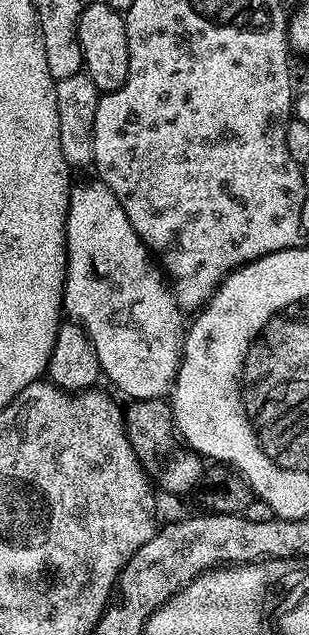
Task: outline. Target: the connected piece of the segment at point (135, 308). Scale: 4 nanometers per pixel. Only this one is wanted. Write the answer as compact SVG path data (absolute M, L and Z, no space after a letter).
M91 179L82 181L73 186L70 190L70 202L68 203L68 215L66 216L66 290L62 293L62 303L65 312L74 318L86 330L87 335L92 339L94 350L98 356L98 364L101 372L119 389L127 393L127 398L143 401L153 397L165 398L171 392L172 386L178 375L178 367L182 363L182 350L184 348L184 321L182 325L183 310L178 308L173 292L164 280L164 273L156 264L146 244L136 235L132 223L128 223L128 215L124 215L124 207L120 207L120 199L112 195L112 191L103 181Z

